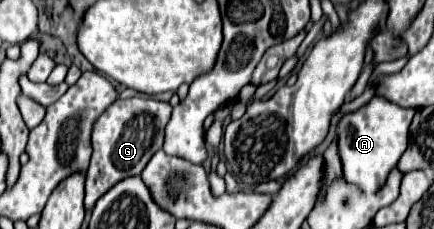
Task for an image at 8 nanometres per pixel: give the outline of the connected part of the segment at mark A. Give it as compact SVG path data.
M375 95L365 107L339 121L337 125L339 153L347 183L353 183L359 191L365 193L377 193L385 185L389 171L397 167L403 151L407 149L409 125L413 121L413 115L415 115L413 107L403 109L387 101L385 97Z

